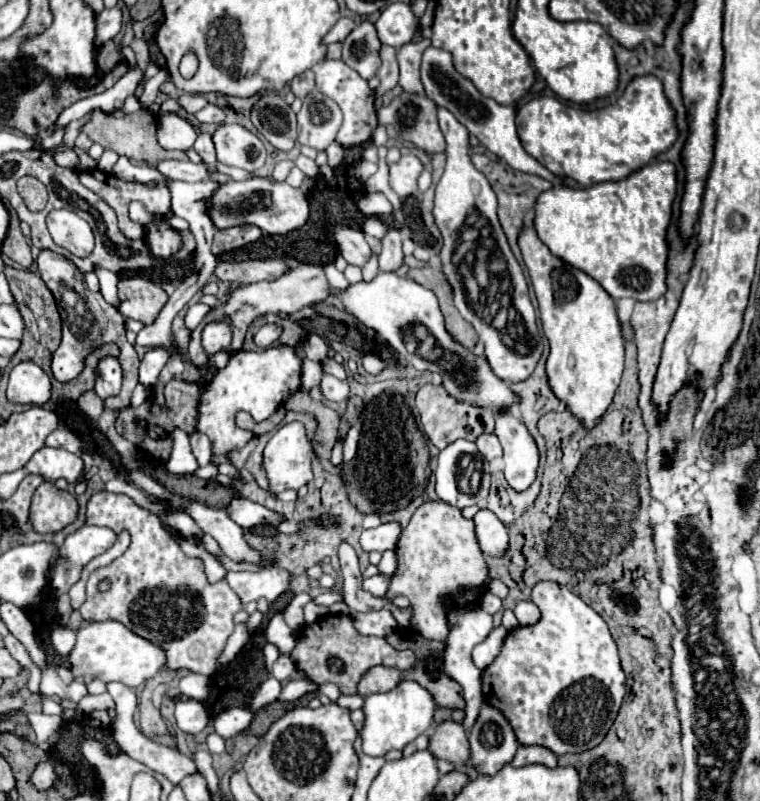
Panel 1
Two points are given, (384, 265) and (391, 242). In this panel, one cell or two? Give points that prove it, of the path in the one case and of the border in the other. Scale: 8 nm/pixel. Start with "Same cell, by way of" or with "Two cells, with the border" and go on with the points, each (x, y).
Same cell, by way of (387, 254)

